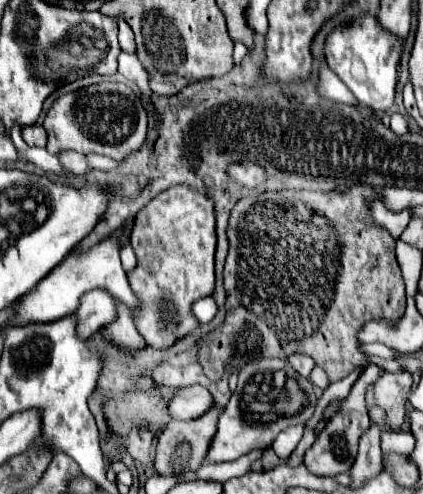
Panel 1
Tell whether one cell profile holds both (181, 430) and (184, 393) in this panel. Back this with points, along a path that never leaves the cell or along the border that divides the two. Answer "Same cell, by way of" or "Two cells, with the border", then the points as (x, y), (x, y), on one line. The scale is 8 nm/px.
Two cells, with the border (173, 417), (183, 421), (199, 419), (217, 403)

